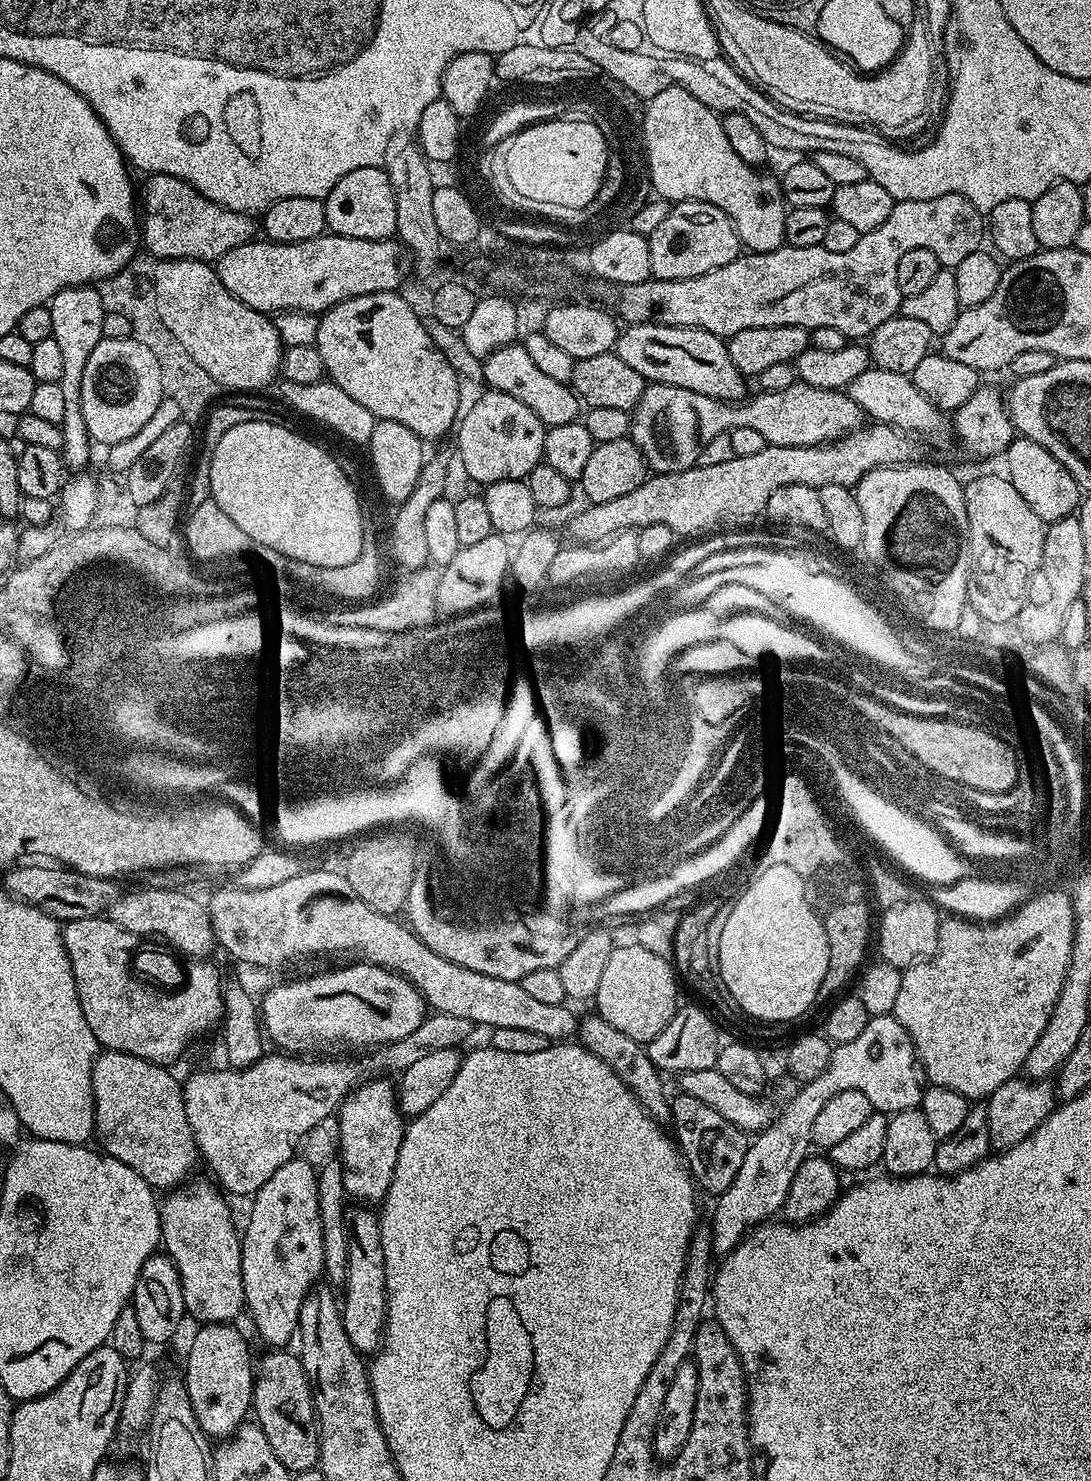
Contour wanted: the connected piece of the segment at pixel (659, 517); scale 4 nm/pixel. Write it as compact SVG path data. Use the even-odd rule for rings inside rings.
M872 422L831 444L770 444L758 454L750 454L746 458L735 456L730 458L730 462L721 462L719 466L697 464L695 468L681 472L652 474L642 482L642 486L638 486L638 490L622 494L622 498L584 506L568 524L572 531L571 539L581 545L599 545L625 530L639 530L655 524L670 526L670 530L684 537L691 532L700 532L719 520L756 516L759 512L761 515L768 507L770 494L782 486L801 484L819 490L822 486L838 484L852 488L870 470L919 461L920 448L912 440L915 439L899 428Z

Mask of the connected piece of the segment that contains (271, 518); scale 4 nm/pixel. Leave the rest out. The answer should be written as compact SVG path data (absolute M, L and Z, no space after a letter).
M271 419L242 422L222 435L210 462L211 500L218 502L261 549L269 548L269 553L309 564L317 570L336 569L354 562L362 550L366 519L360 513L360 496L349 473L328 460L327 447L319 448L314 441L272 423Z

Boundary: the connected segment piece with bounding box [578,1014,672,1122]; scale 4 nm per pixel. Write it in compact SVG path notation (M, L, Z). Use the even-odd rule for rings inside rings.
M598 1014L591 1015L579 1017L579 1044L586 1050L590 1050L590 1054L602 1058L602 1062L606 1062L606 1066L610 1066L610 1070L614 1070L614 1074L618 1074L618 1078L622 1078L622 1082L634 1094L634 1098L638 1098L638 1102L651 1114L653 1120L671 1121L672 1105L670 1096L664 1093L665 1077L660 1069L654 1066L654 1062L650 1062L647 1047L639 1044L634 1038L626 1038L626 1034L622 1034L622 1030L610 1026L610 1022L606 1022L606 1018L602 1018Z

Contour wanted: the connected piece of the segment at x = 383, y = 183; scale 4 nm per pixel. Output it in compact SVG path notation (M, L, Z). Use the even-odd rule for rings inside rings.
M363 168L346 174L334 190L323 199L326 210L327 231L333 236L387 240L396 236L397 207L394 189L385 169Z

